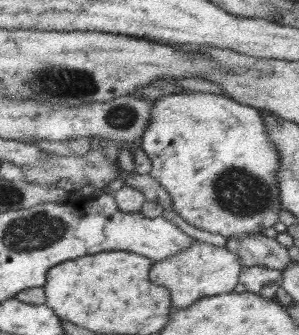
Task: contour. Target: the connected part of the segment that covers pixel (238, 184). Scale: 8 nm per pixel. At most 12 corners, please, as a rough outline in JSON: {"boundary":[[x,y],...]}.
{"boundary":[[153,102],[139,147],[189,225],[279,221],[280,157],[258,108]]}

